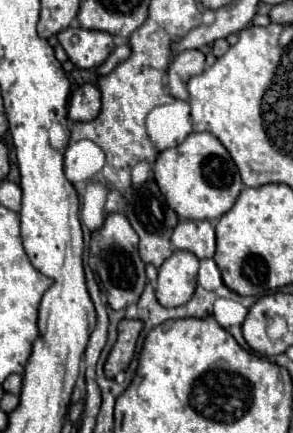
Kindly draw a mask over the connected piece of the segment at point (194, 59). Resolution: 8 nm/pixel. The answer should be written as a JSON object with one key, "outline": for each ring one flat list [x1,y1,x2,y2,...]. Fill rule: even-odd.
{"outline":[[190,49,190,51,182,51,178,53,170,67,168,67,168,89,170,95,176,99,188,99,188,89,186,83,190,81,190,77,200,75,204,71,204,53,198,49]]}

